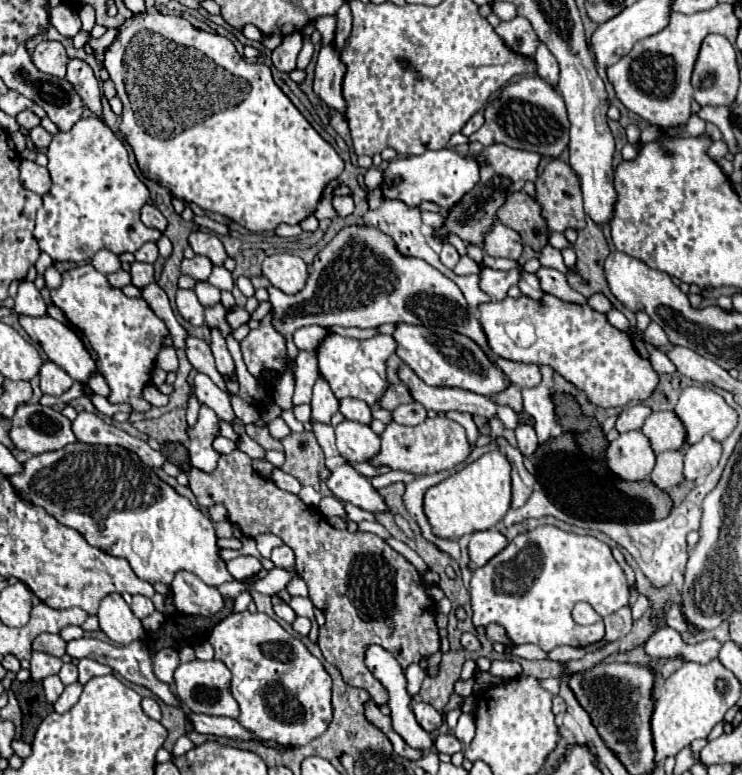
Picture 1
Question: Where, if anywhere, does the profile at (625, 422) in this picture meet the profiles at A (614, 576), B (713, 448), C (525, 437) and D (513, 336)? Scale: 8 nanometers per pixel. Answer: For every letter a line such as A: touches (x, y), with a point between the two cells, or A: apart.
A: apart
B: apart
C: apart
D: touches (632, 403)

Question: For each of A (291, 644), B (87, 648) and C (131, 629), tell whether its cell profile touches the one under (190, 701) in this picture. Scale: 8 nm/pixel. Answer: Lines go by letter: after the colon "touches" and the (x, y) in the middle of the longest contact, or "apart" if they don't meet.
A: touches (230, 684)
B: touches (176, 695)
C: apart

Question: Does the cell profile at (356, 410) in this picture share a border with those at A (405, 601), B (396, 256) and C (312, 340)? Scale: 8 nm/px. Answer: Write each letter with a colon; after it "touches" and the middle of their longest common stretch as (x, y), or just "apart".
A: apart
B: apart
C: apart

